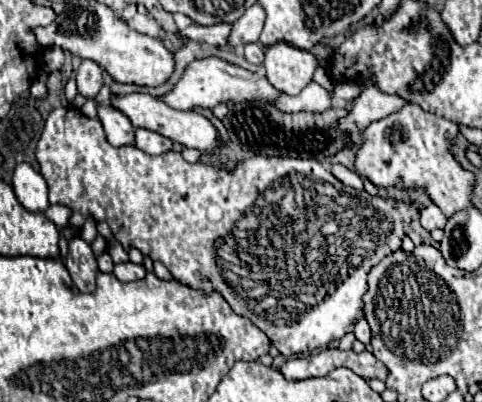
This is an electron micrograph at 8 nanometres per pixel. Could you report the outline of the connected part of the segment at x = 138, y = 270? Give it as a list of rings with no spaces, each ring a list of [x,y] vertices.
[[[120,262],[120,264],[114,264],[114,274],[122,282],[132,282],[132,280],[144,278],[146,268],[142,264],[134,264],[134,262]]]

